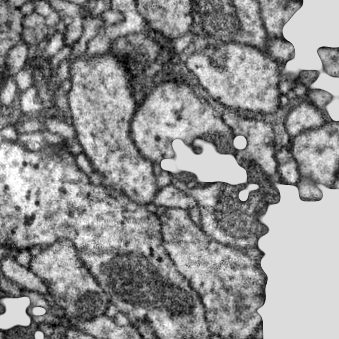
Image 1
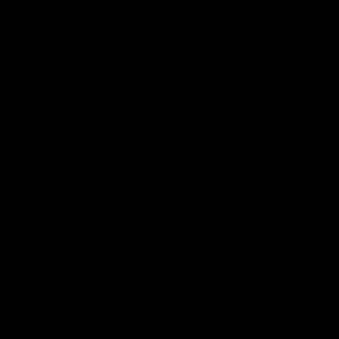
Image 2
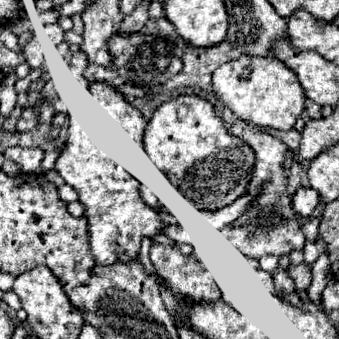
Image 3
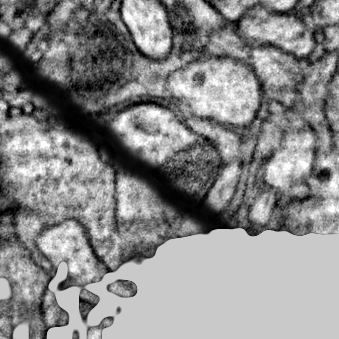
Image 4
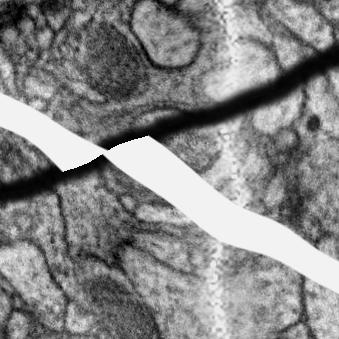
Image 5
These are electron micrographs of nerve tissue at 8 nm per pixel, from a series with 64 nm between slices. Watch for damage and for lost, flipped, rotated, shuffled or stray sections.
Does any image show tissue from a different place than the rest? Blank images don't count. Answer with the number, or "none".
none

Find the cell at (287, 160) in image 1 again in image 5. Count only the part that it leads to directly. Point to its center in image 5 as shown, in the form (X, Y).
(258, 167)

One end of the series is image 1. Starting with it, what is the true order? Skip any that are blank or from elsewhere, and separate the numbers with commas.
1, 3, 4, 5

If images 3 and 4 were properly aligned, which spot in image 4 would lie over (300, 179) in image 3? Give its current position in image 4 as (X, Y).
(258, 180)

